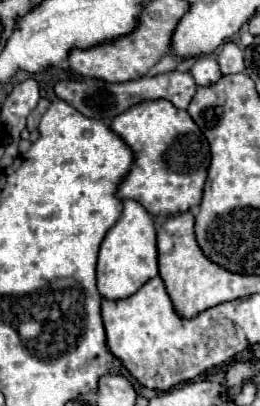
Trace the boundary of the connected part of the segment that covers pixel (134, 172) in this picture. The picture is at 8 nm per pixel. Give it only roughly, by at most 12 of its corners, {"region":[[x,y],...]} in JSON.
{"region":[[164,99],[114,117],[116,189],[154,217],[200,205],[210,147]]}

